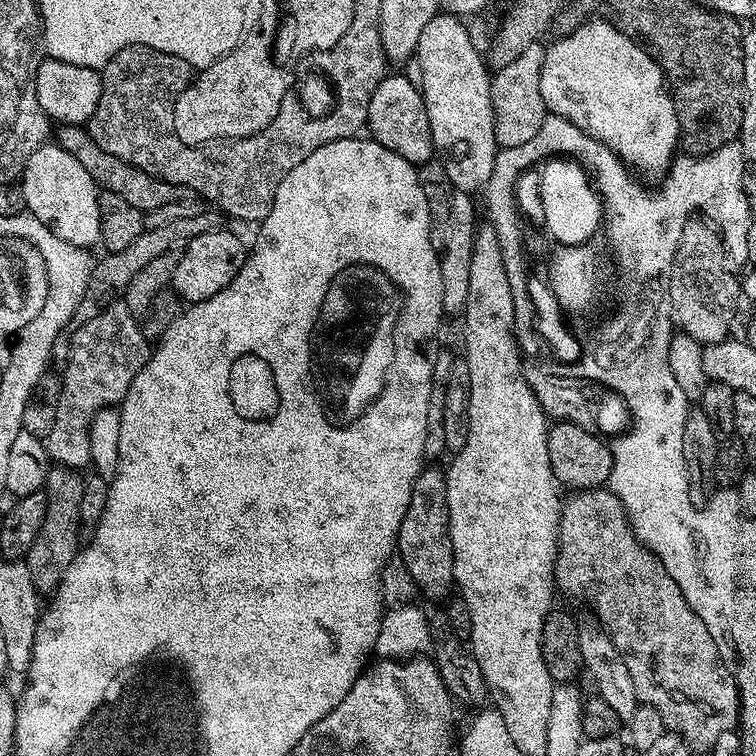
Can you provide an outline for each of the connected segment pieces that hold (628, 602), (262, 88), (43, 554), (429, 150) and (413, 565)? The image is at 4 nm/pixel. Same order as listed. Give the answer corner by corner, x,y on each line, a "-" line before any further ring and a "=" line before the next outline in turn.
607,487
591,488
585,492
572,492
569,497
569,500
567,497
563,501
560,509
560,549
556,551
556,586
559,595
569,596
572,600
585,600
590,607
596,608
597,617
595,616
595,619
599,621
614,642
614,646
622,654
622,658
630,670
630,678
634,678
634,690
638,694
641,704
648,704
654,710
658,710
658,714
662,714
665,729
669,733
682,737
693,753
711,753
714,742
718,742
719,735
733,731
737,727
740,719
740,695
736,693
736,683
730,670
718,654
718,646
714,646
714,638
710,638
710,630
706,630
706,622
702,622
702,618
698,618
698,614
694,614
694,610
690,610
686,598
682,598
682,590
678,590
678,582
674,582
674,578
670,578
670,574
666,574
666,566
662,566
660,559
634,534
634,530
628,522
626,510
613,492
609,492
=
234,49
218,62
203,69
188,88
182,90
174,105
174,130
181,142
203,146
217,140
241,140
247,136
257,136
263,128
270,126
270,122
274,122
282,102
280,92
286,94
284,80
280,80
284,72
280,72
276,64
252,64
252,60
256,60
256,56
244,56
244,52
=
52,466
48,469
48,477
42,489
48,499
46,519
43,520
42,530
38,538
34,538
34,546
30,546
26,557
30,578
34,578
34,586
40,594
55,593
70,562
74,562
77,552
82,547
80,519
82,518
84,482
85,477
77,469
59,466
=
388,74
378,82
370,98
366,132
376,143
386,146
386,150
394,150
394,154
406,158
406,162
411,164
423,166
434,156
430,118
426,118
424,95
413,81
411,84
404,76
=
424,466
420,469
414,490
410,494
410,506
406,506
406,514
398,530
396,552
410,570
410,576
414,578
417,593
421,597
443,601
453,591
454,554
448,533
446,478
444,472
436,469
436,466

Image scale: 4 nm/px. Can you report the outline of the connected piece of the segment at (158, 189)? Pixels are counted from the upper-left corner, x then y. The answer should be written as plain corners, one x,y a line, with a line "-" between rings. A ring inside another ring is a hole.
61,124
58,131
60,133
57,136
55,133
54,136
55,143
70,154
74,154
78,162
82,162
84,169
90,173
90,178
94,178
97,189
120,195
125,202
130,202
130,206
134,206
139,212
148,213
158,210
159,207
170,206
171,203
183,205
187,196
190,196
190,189
186,186
166,182
162,178
146,174
146,170
138,170
138,166
127,164
114,154
106,154
106,150
102,150
102,146
94,142
87,127
78,124

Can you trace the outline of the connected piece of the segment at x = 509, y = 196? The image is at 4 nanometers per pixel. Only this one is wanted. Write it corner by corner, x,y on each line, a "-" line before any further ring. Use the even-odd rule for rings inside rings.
548,114
545,115
542,126
538,130
538,134
534,134
534,138
529,138
522,146
510,146
497,151
490,182
482,190
484,208
488,211
486,220
496,232
502,248
502,262
506,266
506,278
510,278
510,294
514,294
514,330
516,339
520,342
536,340
538,335
532,304
528,299
529,275
524,274
524,252
520,249
522,218
518,213
516,202
516,180
525,169
531,169
533,166
539,165
549,158
559,157
561,154
575,160
585,169
600,168
600,176
594,180
594,184
601,197
611,197
614,189
622,185
622,174
619,168
616,168
616,163
621,161
620,157
615,156
605,144
598,142
590,134
578,130
578,126
574,126
574,122
566,122
566,118

